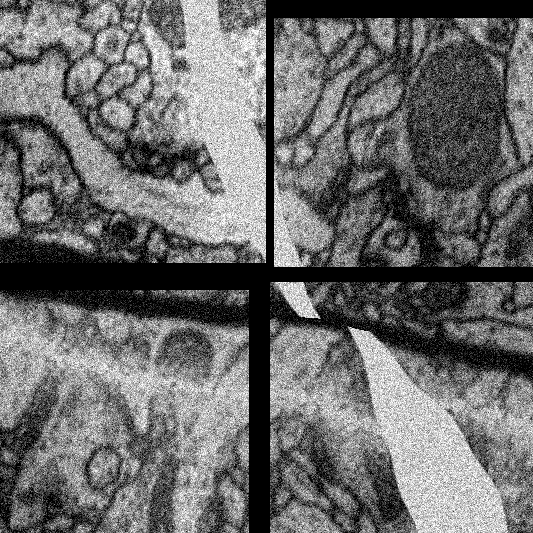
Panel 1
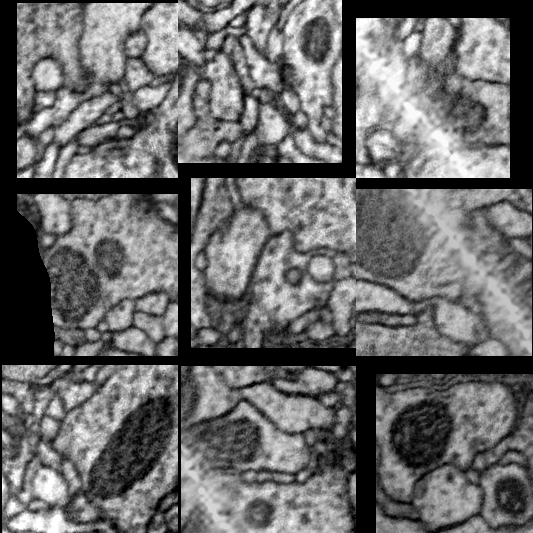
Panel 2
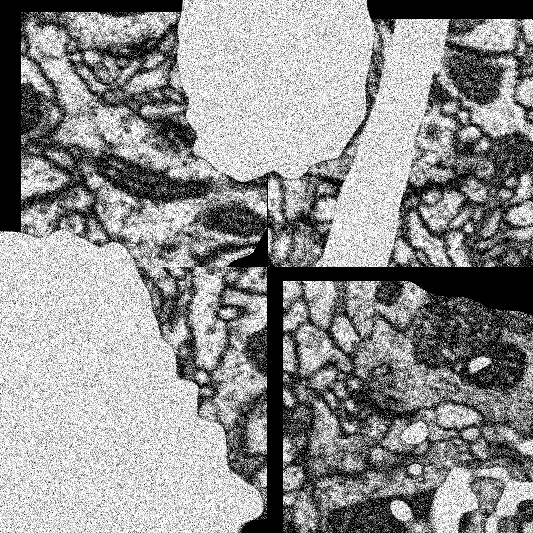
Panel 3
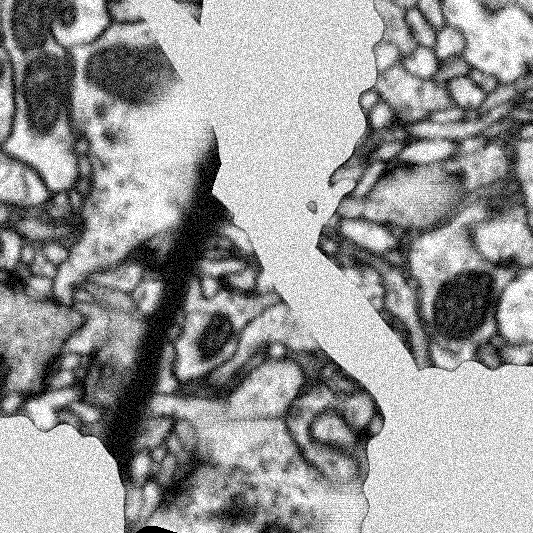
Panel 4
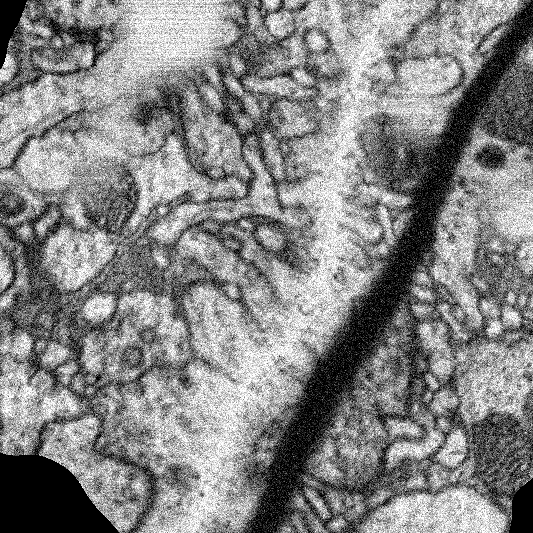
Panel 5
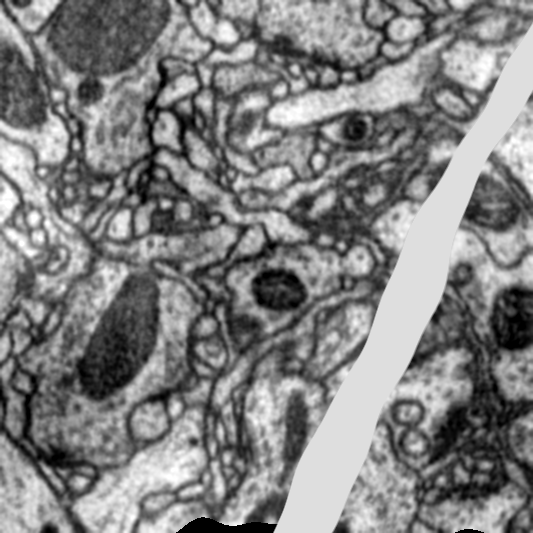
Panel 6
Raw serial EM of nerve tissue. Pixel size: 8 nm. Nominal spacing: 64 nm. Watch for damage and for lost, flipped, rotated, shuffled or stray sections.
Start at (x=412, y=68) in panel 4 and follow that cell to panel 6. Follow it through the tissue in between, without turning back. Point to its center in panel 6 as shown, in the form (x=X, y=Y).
(x=393, y=51)

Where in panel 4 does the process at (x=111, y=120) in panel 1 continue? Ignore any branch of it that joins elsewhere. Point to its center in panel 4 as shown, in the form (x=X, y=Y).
(x=449, y=42)

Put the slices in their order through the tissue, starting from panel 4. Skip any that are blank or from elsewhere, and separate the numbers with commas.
4, 5, 2, 6, 3, 1

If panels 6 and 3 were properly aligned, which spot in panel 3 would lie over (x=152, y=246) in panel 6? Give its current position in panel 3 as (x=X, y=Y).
(x=301, y=518)

